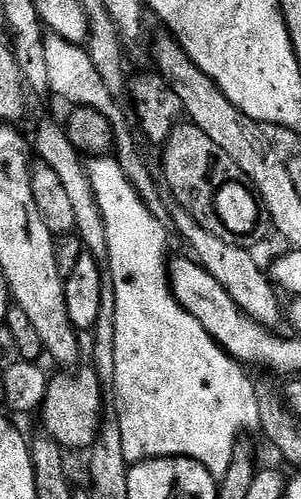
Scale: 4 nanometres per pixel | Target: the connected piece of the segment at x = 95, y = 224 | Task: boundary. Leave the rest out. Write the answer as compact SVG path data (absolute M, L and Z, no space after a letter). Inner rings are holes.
M46 122L38 131L32 134L32 146L37 157L41 161L49 164L60 176L60 181L64 183L64 189L71 202L73 210L76 212L76 224L74 225L77 237L82 239L85 253L91 258L99 260L105 259L110 253L108 248L108 236L106 235L106 225L104 216L98 207L98 201L94 195L94 189L90 183L90 171L83 155L79 154L76 148L68 140L65 129L54 122ZM38 149L38 150L37 150Z

